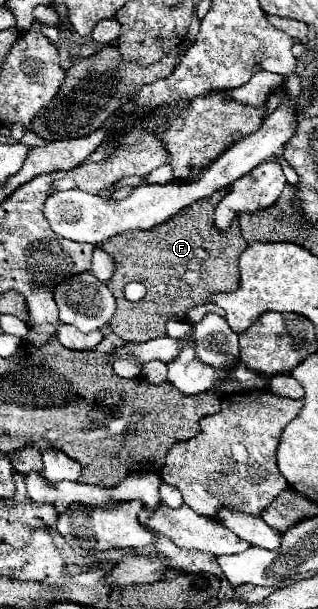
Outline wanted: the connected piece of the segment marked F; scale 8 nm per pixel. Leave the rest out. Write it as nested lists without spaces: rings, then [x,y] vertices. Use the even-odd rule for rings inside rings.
[[[229,187],[181,209],[159,227],[139,231],[137,235],[129,235],[127,231],[101,245],[117,263],[115,273],[107,283],[117,299],[117,311],[109,321],[109,327],[117,337],[129,343],[155,339],[157,333],[161,335],[165,331],[169,319],[185,321],[187,311],[195,305],[209,303],[211,293],[235,291],[239,287],[239,255],[247,249],[247,241],[239,229],[239,217],[233,219],[231,227],[225,231],[217,229],[213,223],[215,207],[225,193],[229,193]],[[131,281],[139,281],[147,287],[147,295],[141,301],[125,299],[123,289]]]

